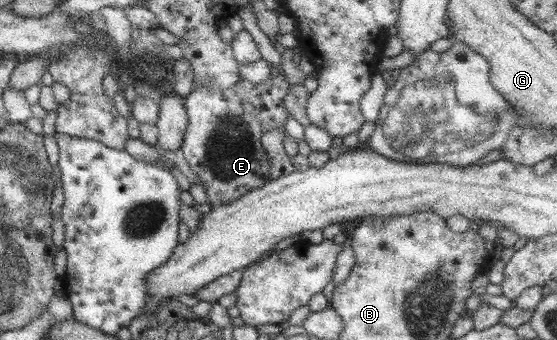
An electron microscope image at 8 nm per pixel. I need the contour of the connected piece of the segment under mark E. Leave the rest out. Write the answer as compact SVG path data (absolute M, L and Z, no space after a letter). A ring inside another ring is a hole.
M272 68L270 76L261 83L249 83L247 80L239 79L235 85L224 88L224 90L221 91L220 89L214 89L213 83L203 81L193 91L183 97L182 102L185 106L188 126L186 127L180 150L193 175L196 175L198 179L202 181L202 185L206 185L204 189L207 204L211 207L220 204L227 204L228 202L245 195L248 191L265 185L265 179L269 179L269 175L267 175L267 157L265 157L265 151L263 151L263 147L261 147L261 143L259 143L259 137L261 137L261 133L263 133L263 131L271 131L272 129L283 127L285 117L287 117L287 111L285 111L285 107L283 107L283 97L285 97L285 95L287 95L287 81L285 81L285 79L283 79L283 75L279 73L279 69Z

